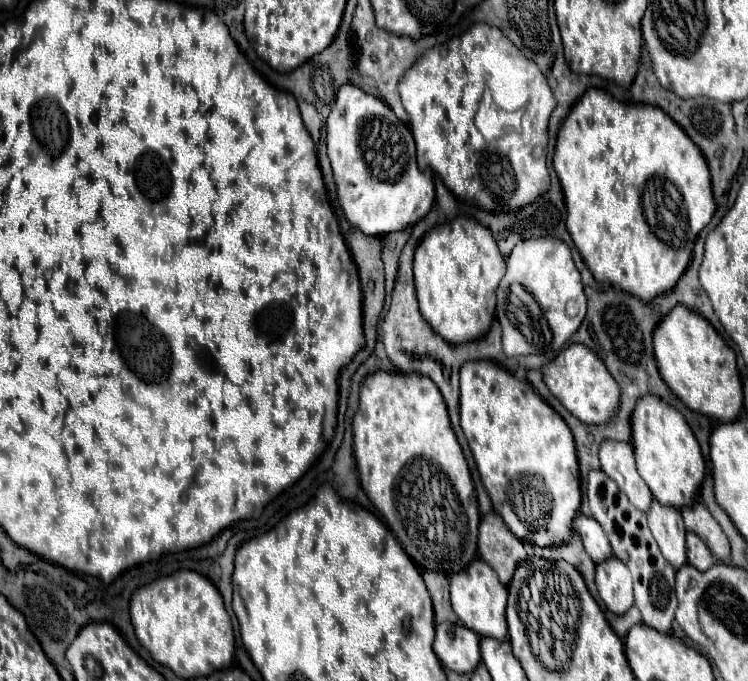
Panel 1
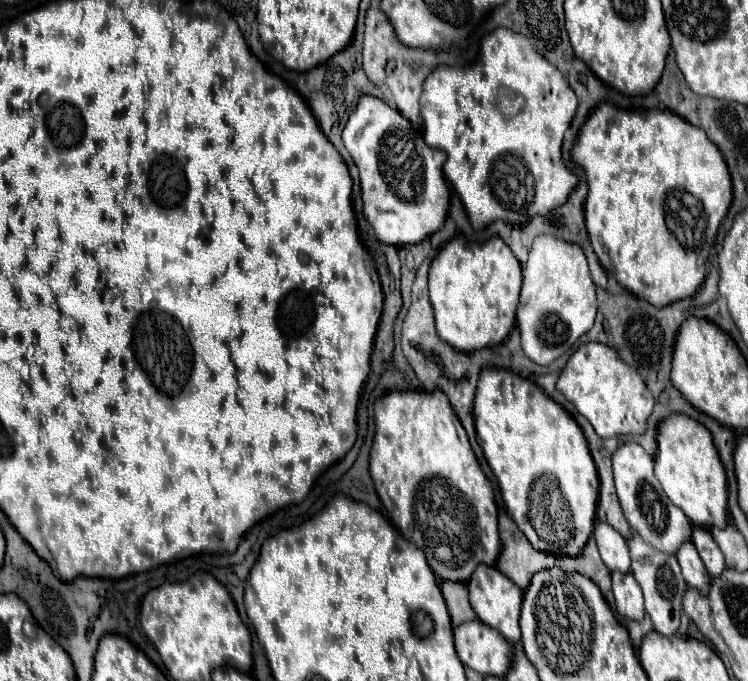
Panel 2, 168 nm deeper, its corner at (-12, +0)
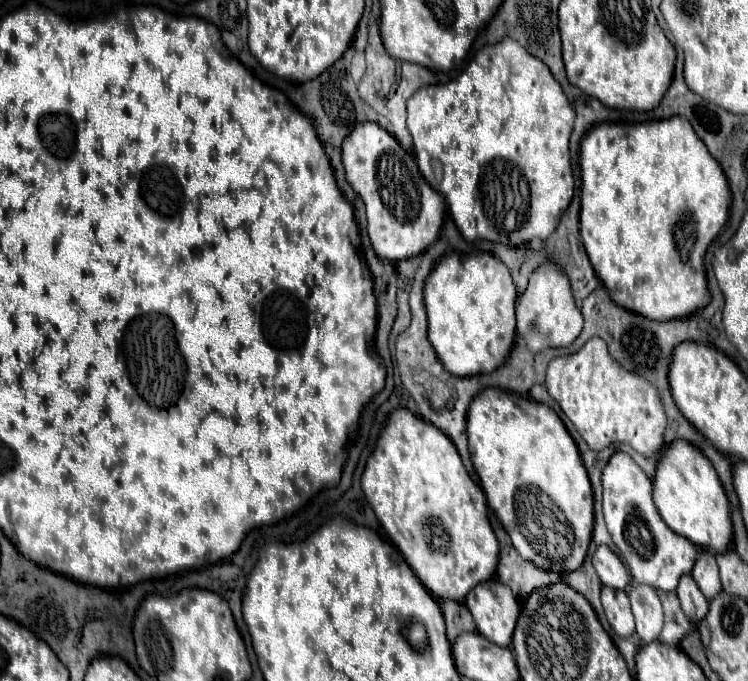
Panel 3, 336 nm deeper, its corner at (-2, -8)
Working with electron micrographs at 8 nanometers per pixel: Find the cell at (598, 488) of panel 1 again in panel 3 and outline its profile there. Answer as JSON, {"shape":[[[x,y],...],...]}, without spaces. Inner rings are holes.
{"shape":[[[632,581],[628,585],[628,597],[632,603],[632,613],[636,617],[638,637],[642,639],[642,643],[656,641],[664,625],[662,603],[656,589],[652,585]]]}

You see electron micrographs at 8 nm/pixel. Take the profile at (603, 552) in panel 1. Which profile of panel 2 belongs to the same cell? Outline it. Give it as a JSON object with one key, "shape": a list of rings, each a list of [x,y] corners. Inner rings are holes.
{"shape":[[[598,521],[596,529],[594,529],[594,537],[600,549],[600,555],[606,563],[606,567],[610,571],[630,571],[630,553],[628,553],[628,545],[624,541],[624,537],[610,527],[608,523]]]}

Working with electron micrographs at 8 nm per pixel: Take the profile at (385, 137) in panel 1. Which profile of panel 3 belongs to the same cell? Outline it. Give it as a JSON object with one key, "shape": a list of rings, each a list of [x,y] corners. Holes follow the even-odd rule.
{"shape":[[[364,121],[344,139],[342,143],[342,161],[346,169],[346,181],[352,185],[354,193],[364,201],[366,205],[366,217],[368,217],[368,237],[370,243],[380,259],[386,261],[402,261],[410,259],[418,253],[422,253],[440,233],[442,219],[444,219],[444,199],[434,191],[420,175],[416,167],[416,159],[412,153],[402,149],[402,145],[380,125]]]}

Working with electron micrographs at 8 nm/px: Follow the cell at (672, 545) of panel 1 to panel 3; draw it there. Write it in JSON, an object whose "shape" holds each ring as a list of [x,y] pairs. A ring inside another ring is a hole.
{"shape":[[[682,575],[676,593],[678,593],[678,599],[680,599],[682,611],[686,613],[686,617],[692,623],[698,623],[706,617],[708,599],[702,595],[702,591],[698,591],[698,585],[694,583],[692,575]]]}

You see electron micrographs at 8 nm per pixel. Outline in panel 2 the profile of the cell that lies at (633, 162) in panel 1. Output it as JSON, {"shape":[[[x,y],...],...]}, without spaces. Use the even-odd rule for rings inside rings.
{"shape":[[[602,103],[596,107],[596,111],[588,117],[588,121],[584,123],[584,127],[580,129],[580,135],[578,135],[578,141],[572,149],[572,159],[578,161],[586,175],[588,175],[588,197],[586,197],[586,205],[584,205],[584,213],[586,213],[586,229],[588,229],[588,235],[590,235],[590,243],[602,263],[602,267],[612,273],[616,277],[616,281],[628,289],[632,295],[640,297],[640,299],[646,299],[648,303],[656,305],[656,307],[666,307],[674,301],[680,301],[680,299],[686,299],[686,297],[692,297],[708,269],[706,269],[706,261],[708,261],[708,255],[710,255],[710,249],[714,245],[714,239],[716,239],[716,233],[718,233],[718,227],[720,223],[724,221],[726,213],[728,213],[728,207],[732,203],[732,179],[730,179],[730,171],[728,171],[728,165],[720,153],[720,149],[716,147],[716,143],[712,143],[708,139],[708,135],[704,135],[704,131],[700,131],[700,127],[692,127],[686,119],[682,119],[680,115],[674,115],[672,111],[660,111],[660,109],[652,109],[652,111],[624,111],[624,109],[618,109],[610,103]]]}

